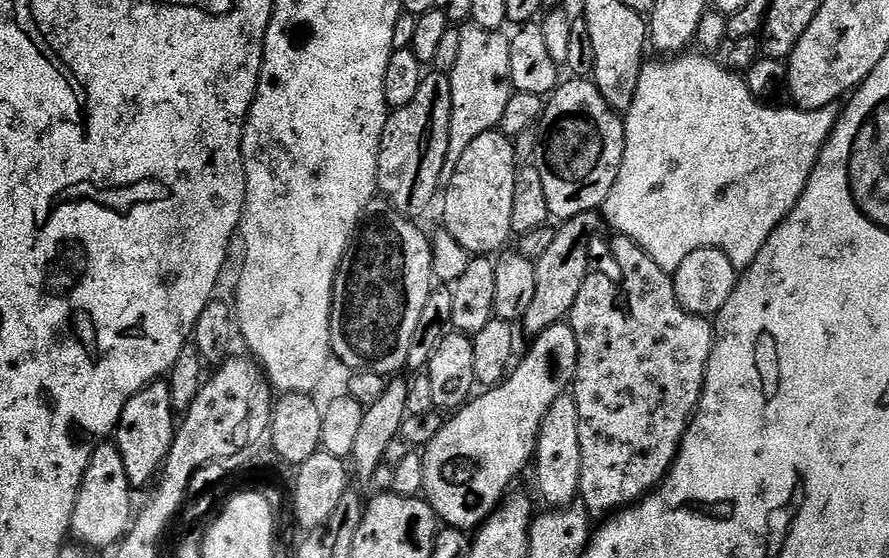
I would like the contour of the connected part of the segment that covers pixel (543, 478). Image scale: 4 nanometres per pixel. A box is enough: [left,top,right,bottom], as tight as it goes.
[528,387,578,508]

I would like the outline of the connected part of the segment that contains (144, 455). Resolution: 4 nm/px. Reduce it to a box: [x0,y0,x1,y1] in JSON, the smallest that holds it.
[114,382,174,490]

